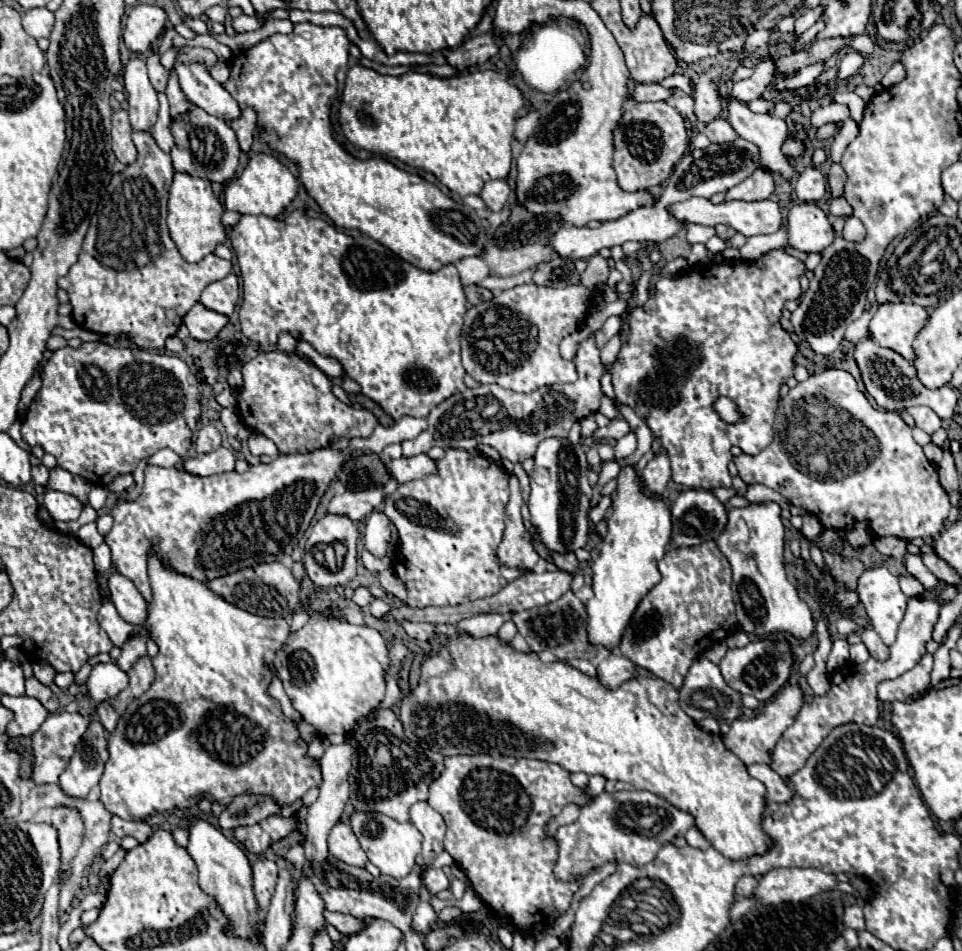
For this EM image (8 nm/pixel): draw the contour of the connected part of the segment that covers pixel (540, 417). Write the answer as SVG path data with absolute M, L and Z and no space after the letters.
M594 338L584 340L576 354L578 380L572 384L556 384L550 388L538 388L532 394L518 394L498 384L482 384L480 388L468 388L462 394L450 396L438 404L428 416L428 428L414 440L402 444L402 456L416 456L428 452L432 446L474 450L478 444L488 444L510 462L524 462L532 458L540 440L548 436L566 438L570 426L582 418L594 414L600 406L602 388L600 378L604 374L600 362L600 350L594 346Z

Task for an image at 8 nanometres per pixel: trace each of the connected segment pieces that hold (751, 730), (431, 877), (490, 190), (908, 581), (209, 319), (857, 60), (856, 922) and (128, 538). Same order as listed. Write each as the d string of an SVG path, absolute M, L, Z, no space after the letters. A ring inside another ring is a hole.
M786 684L774 698L770 698L766 702L766 706L762 708L762 712L756 712L756 716L752 718L736 718L732 724L730 724L730 732L726 736L722 736L724 740L724 746L728 750L732 750L746 766L753 763L770 764L772 762L772 750L776 746L776 742L780 740L780 736L784 734L784 730L788 726L794 724L800 708L804 706L806 702L806 696L804 696L804 690L800 688L800 684Z
M430 868L428 872L426 872L426 886L428 886L428 890L432 892L432 894L438 894L440 890L446 890L446 888L450 888L450 880L448 880L448 876L444 874L444 870L440 870L440 868Z
M490 180L484 184L484 188L480 192L480 198L484 200L484 204L494 212L504 208L508 196L510 196L510 188L508 188L506 180Z
M912 576L900 578L900 588L902 588L902 592L904 592L906 596L918 596L918 594L924 592L924 586L922 586L918 580L914 580Z
M194 304L192 310L184 316L184 324L190 330L190 338L208 342L218 336L218 332L228 324L228 318L204 308L202 304Z
M849 50L849 52L842 56L838 68L838 77L842 81L846 81L849 77L855 75L864 62L864 58L860 53L854 50ZM850 51L852 51L852 53L849 53Z
M846 906L844 908L844 926L848 928L854 928L854 930L864 930L866 924L864 924L864 914L862 914L862 908L860 906Z
M320 448L308 454L282 454L270 464L250 466L244 474L224 472L214 476L194 476L176 466L160 468L148 464L140 496L132 502L118 502L112 510L114 526L106 536L106 544L112 550L112 566L118 574L130 578L144 600L150 602L152 590L146 574L150 554L158 554L166 566L198 582L210 582L256 564L284 560L284 556L292 554L310 526L318 500L338 474L340 464L344 464L344 456L344 452Z

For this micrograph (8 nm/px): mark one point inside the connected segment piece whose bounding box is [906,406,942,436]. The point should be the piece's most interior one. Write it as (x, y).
(926, 419)

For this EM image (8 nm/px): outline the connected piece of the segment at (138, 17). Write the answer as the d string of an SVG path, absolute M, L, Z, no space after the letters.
M134 6L126 18L124 44L134 54L144 54L150 50L160 30L166 24L166 12L158 6Z

